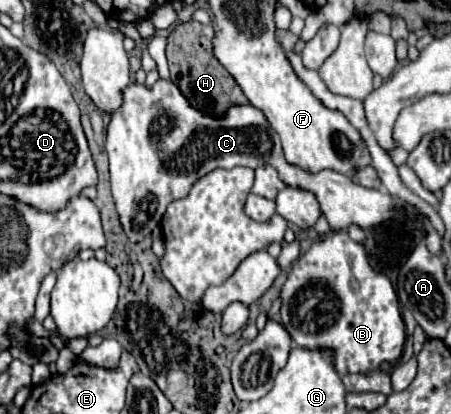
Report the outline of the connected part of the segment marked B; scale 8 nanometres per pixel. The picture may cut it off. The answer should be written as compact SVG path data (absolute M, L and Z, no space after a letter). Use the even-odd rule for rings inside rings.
M347 231L329 233L311 245L293 265L281 299L281 323L291 339L305 349L329 349L339 375L369 373L383 361L397 361L401 357L405 323L395 289L387 277L371 269L363 245L355 243ZM315 289L319 289L317 295L327 289L333 299L307 299L307 291L313 295Z

